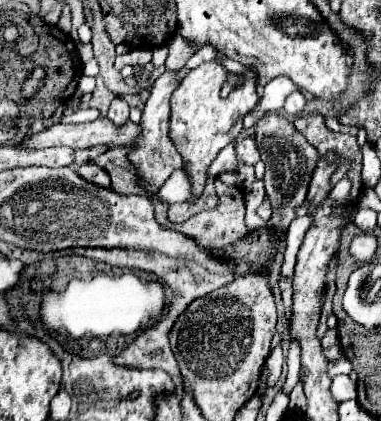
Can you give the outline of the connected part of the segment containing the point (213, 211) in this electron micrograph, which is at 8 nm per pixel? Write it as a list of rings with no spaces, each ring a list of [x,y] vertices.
[[[216,178],[216,196],[218,196],[218,204],[214,208],[204,210],[204,212],[192,216],[184,224],[172,224],[166,218],[166,210],[168,208],[156,196],[152,196],[152,200],[156,204],[156,222],[162,228],[170,228],[170,230],[178,230],[178,232],[182,232],[186,236],[194,236],[194,242],[198,246],[216,246],[216,248],[222,248],[226,244],[232,244],[232,242],[236,242],[236,240],[240,240],[244,236],[244,212],[246,212],[244,190],[238,188],[238,186],[226,186],[224,182],[220,182],[220,178]]]

